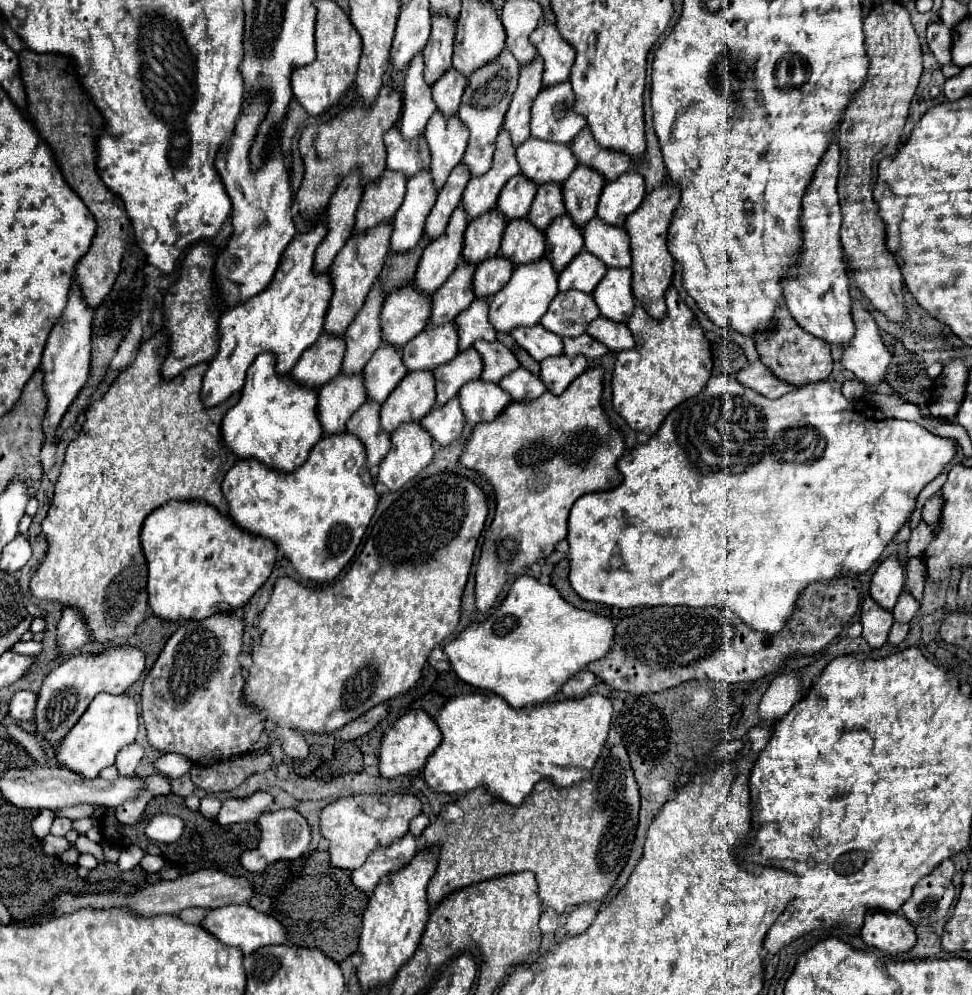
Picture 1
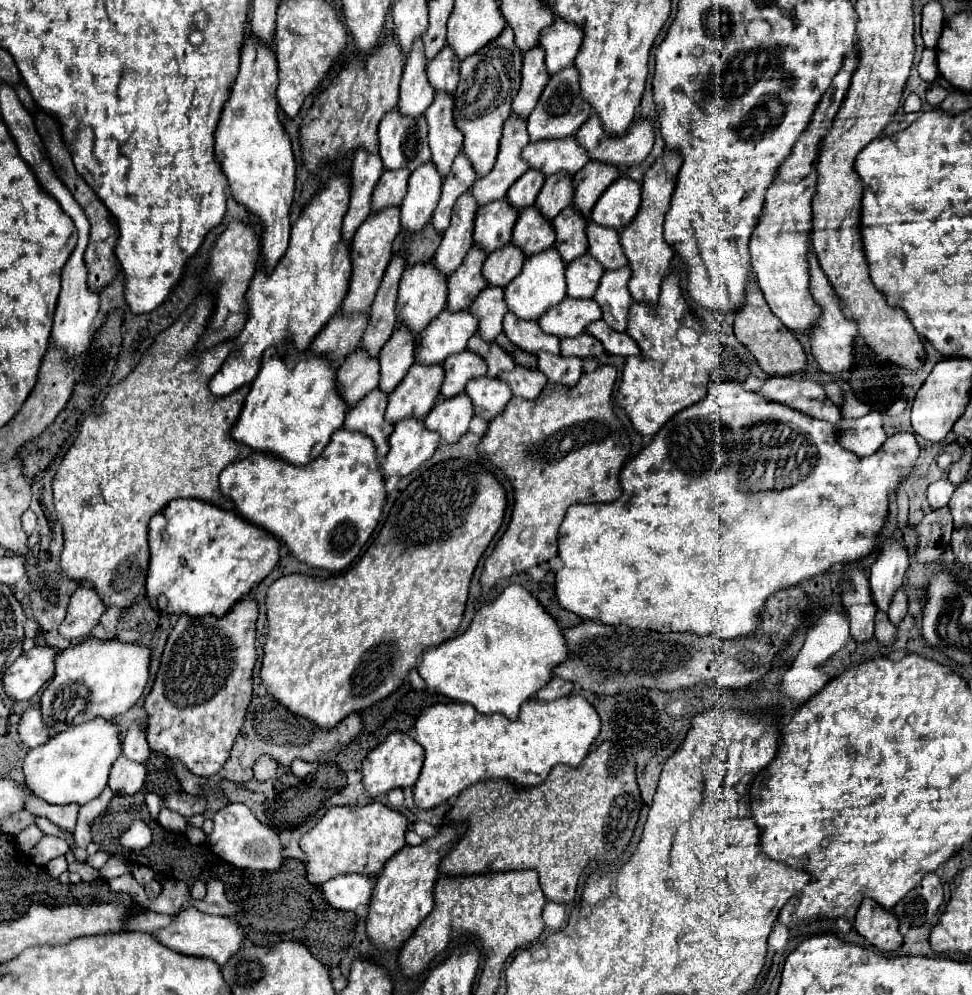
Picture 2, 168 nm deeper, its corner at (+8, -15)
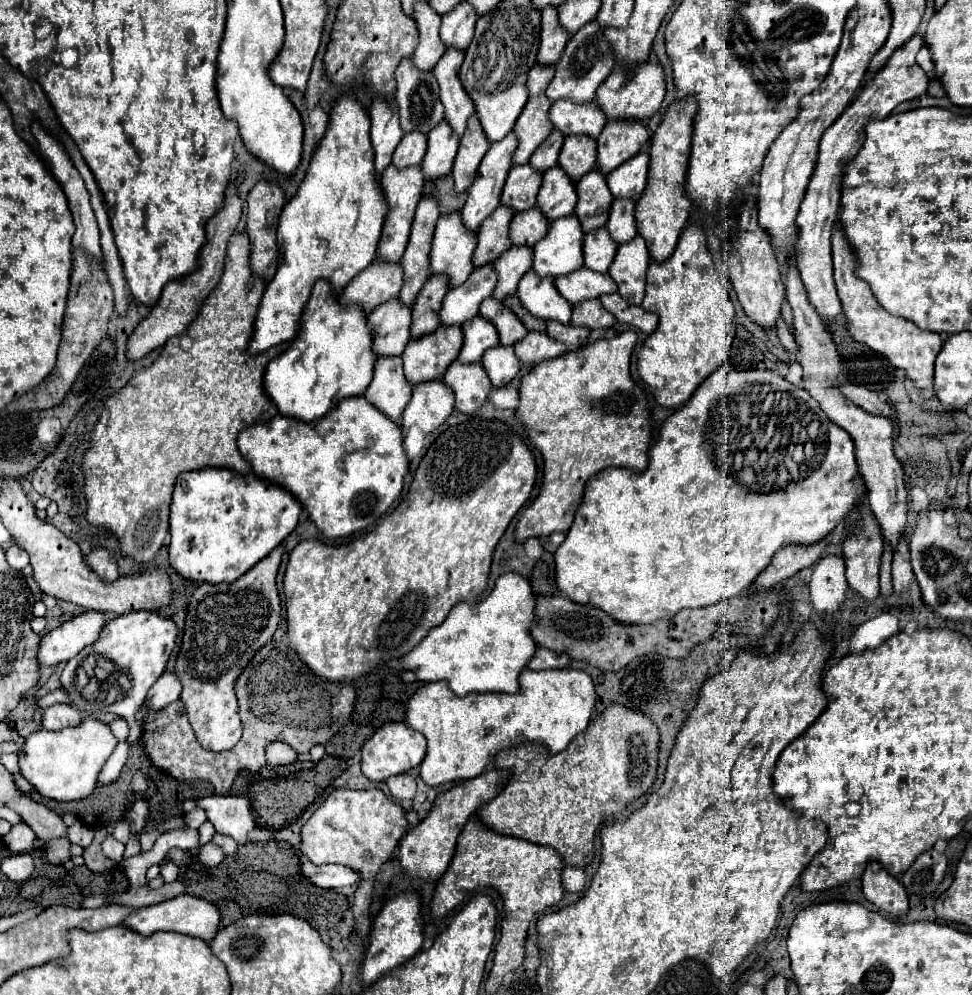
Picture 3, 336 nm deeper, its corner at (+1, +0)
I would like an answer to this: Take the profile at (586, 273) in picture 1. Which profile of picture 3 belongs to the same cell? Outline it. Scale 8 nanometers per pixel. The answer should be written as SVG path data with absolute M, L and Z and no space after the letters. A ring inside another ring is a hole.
M596 229L584 237L584 267L596 273L606 273L614 255L616 255L616 243L610 239L608 231Z

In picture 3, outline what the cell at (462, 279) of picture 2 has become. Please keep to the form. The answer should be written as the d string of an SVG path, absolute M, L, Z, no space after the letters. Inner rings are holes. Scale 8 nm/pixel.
M498 207L478 229L478 245L472 255L474 267L484 267L488 263L494 263L500 253L512 247L508 239L508 225L514 217L514 211L508 207Z

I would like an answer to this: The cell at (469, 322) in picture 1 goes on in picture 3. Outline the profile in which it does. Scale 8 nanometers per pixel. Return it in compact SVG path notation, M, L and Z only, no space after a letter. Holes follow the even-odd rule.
M510 247L496 259L496 273L498 273L498 285L494 289L494 299L504 301L506 297L514 295L520 277L528 273L532 265L532 249L530 247Z

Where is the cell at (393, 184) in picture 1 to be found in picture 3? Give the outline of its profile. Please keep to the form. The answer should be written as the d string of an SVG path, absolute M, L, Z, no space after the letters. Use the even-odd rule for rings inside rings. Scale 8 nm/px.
M412 131L408 135L402 137L400 145L394 151L392 157L392 165L396 169L406 169L406 167L414 167L420 165L420 161L424 159L426 153L426 135L422 135L420 131Z

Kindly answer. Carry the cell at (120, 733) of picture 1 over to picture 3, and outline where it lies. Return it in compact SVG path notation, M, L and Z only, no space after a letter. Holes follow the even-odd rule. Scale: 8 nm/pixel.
M84 717L80 725L62 731L34 731L20 753L20 773L36 787L42 797L56 801L76 801L88 797L108 757L114 753L118 741L104 721Z

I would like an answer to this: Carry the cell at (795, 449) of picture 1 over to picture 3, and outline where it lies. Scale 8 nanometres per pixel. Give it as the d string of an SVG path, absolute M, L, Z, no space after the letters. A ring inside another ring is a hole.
M722 367L718 369L718 371L714 371L698 389L696 389L696 393L688 399L688 403L684 403L674 415L670 415L664 423L662 423L662 427L660 427L660 433L658 433L658 439L656 439L656 443L648 449L648 467L642 471L642 473L632 473L632 471L628 471L628 469L604 469L604 471L600 471L596 477L592 477L590 481L588 481L588 485L586 485L586 489L584 489L584 497L582 497L582 503L578 505L578 509L576 509L576 515L574 515L574 523L572 523L572 527L570 527L570 531L568 531L568 535L566 535L566 541L558 547L558 551L556 551L556 555L554 555L554 561L556 561L556 585L558 585L558 589L566 595L566 597L570 597L572 601L576 601L576 603L582 603L582 605L596 605L596 607L600 607L600 609L604 609L608 615L612 615L616 621L620 621L620 623L630 623L630 625L638 625L638 623L652 623L652 621L662 621L662 619L668 619L668 617L674 617L676 613L680 613L682 609L688 609L688 607L708 607L708 605L714 605L714 603L720 603L720 601L726 601L726 599L732 599L732 597L736 597L736 595L740 595L742 591L746 591L746 589L750 589L750 585L756 581L756 577L764 571L764 567L768 567L770 565L770 561L772 561L772 557L774 557L774 553L778 551L778 549L782 549L782 547L786 547L786 545L816 545L816 543L820 543L826 535L830 535L838 525L842 525L856 509L858 509L858 505L864 501L864 497L866 497L866 487L864 487L864 481L862 481L862 477L860 477L860 473L858 473L858 469L856 469L856 457L854 457L854 441L852 441L852 437L844 431L844 429L840 429L838 425L830 425L830 437L828 437L828 433L824 433L824 425L820 425L820 417L824 417L824 411L820 409L820 403L816 403L812 397L808 397L808 401L792 401L792 397L784 397L782 393L774 393L774 413L772 413L772 417L768 417L768 423L766 423L766 431L764 431L764 437L760 439L760 445L758 445L758 457L756 457L756 469L748 469L750 473L754 471L754 475L762 475L762 473L768 473L768 469L772 469L772 465L768 463L768 459L772 459L772 463L778 463L778 467L780 467L780 471L784 469L784 473L790 473L790 475L796 475L796 479L786 479L786 481L782 481L782 483L778 483L776 485L776 481L774 481L774 487L770 485L770 487L766 487L766 485L744 485L742 483L742 479L740 479L740 475L736 475L736 469L740 469L738 465L740 463L736 463L734 465L734 459L738 457L742 457L742 453L738 451L738 453L734 453L732 455L732 451L720 451L720 449L734 449L734 443L736 443L736 417L722 417L722 411L720 411L720 407L722 407Z

